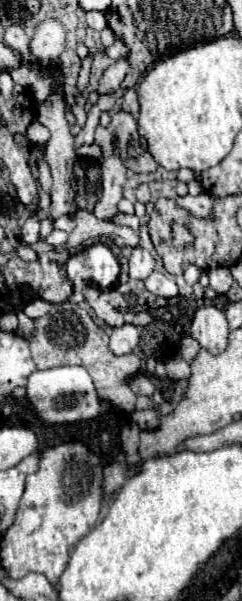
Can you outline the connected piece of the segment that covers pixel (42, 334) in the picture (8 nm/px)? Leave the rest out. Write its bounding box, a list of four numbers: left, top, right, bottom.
[29,300,141,412]

